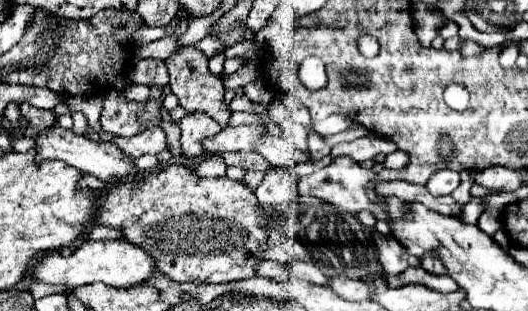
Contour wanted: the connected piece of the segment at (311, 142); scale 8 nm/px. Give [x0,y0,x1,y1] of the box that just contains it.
[308,131,330,161]

